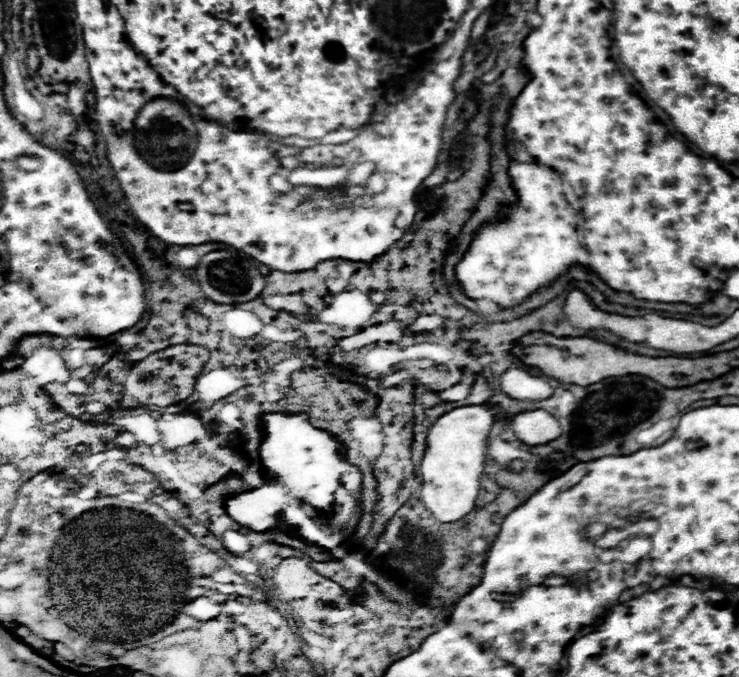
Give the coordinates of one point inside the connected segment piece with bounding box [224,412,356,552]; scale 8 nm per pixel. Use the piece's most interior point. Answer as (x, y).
(302, 464)

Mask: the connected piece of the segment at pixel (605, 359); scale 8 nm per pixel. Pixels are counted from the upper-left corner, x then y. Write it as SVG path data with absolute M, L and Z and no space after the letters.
M546 332L526 334L520 344L514 346L514 352L520 360L528 360L528 364L536 364L536 368L544 368L550 378L556 378L563 384L575 384L586 387L596 384L610 376L626 376L640 374L640 354L616 348L596 338L556 338Z

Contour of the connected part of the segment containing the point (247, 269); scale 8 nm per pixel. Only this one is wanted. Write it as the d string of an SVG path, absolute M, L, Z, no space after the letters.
M214 250L202 256L198 268L196 268L196 278L200 282L202 292L206 298L218 304L240 304L240 302L250 302L260 296L260 292L266 286L264 276L260 274L256 262L246 256L244 252L238 250Z

